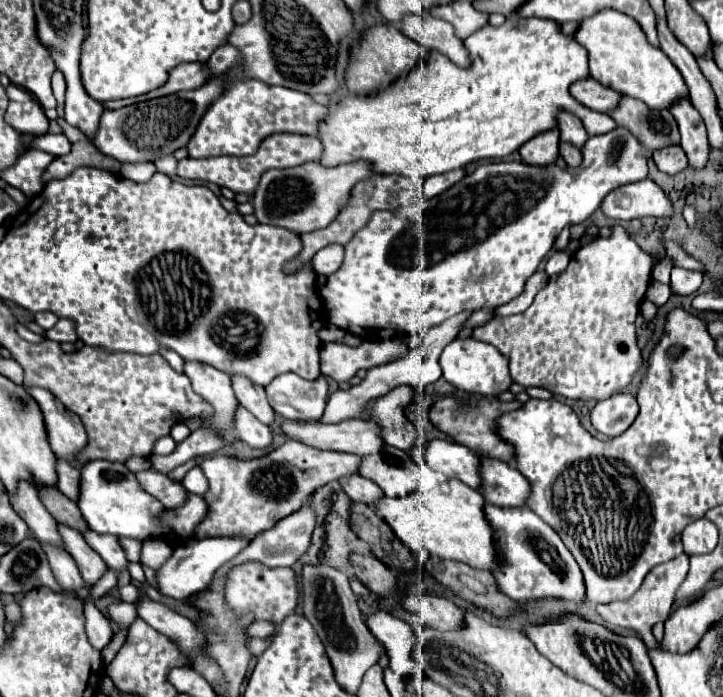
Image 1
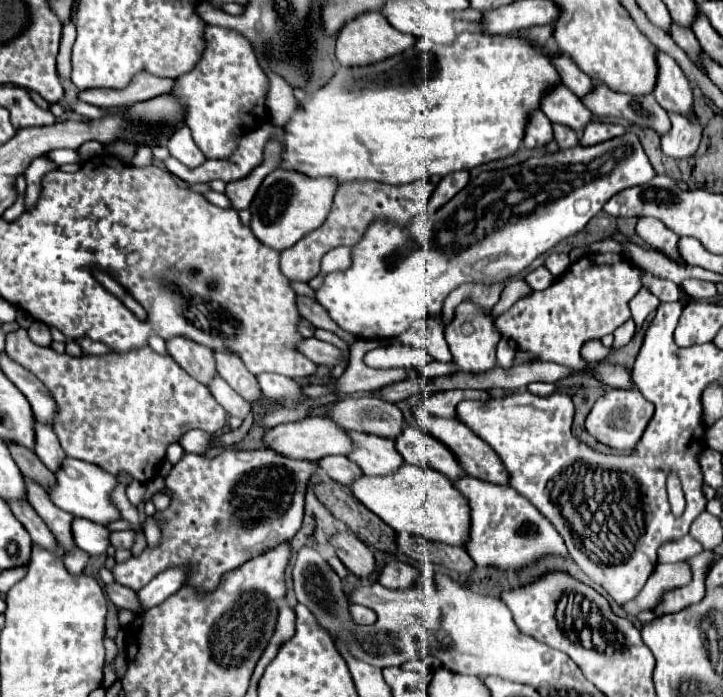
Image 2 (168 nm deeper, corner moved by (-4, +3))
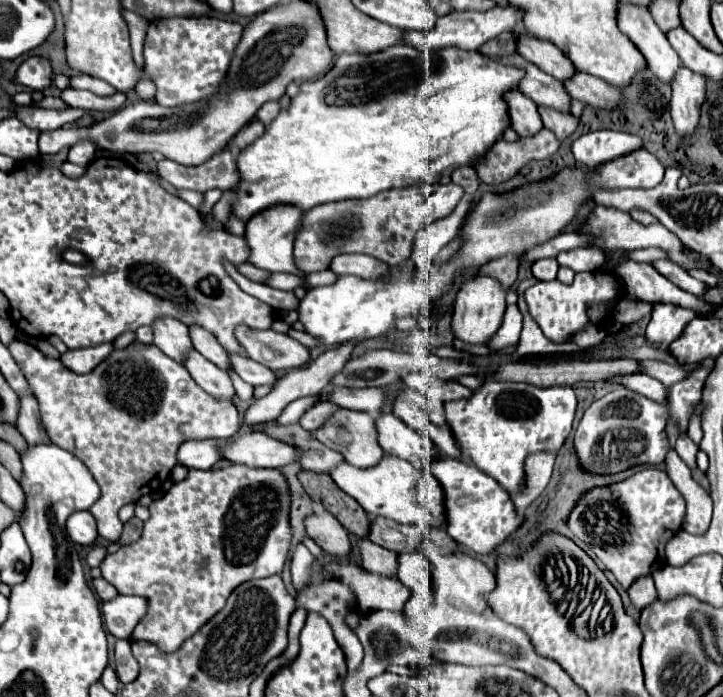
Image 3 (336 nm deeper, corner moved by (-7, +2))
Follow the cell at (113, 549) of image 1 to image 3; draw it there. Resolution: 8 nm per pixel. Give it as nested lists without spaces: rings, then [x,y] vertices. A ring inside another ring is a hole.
[[[78,511],[72,513],[66,521],[68,535],[72,537],[74,543],[78,545],[94,545],[98,531],[96,531],[96,521],[88,511]]]

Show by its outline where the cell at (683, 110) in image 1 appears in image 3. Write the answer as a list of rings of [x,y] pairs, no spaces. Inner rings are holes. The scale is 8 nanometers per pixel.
[[[618,3],[616,21],[624,35],[640,49],[648,69],[664,83],[674,79],[678,67],[682,67],[680,57],[668,43],[666,35],[656,27],[648,7],[632,7],[628,3]]]

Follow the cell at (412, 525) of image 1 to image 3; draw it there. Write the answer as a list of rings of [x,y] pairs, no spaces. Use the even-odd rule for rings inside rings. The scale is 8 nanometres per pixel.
[[[384,455],[376,467],[368,469],[352,467],[344,461],[330,471],[330,477],[344,493],[356,499],[370,517],[382,515],[398,523],[444,527],[444,495],[438,481],[432,479],[424,469],[418,469],[404,459]]]

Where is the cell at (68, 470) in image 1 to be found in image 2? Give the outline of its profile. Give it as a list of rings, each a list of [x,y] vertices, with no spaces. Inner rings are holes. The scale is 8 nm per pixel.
[[[35,422],[35,436],[37,436],[37,444],[35,444],[35,454],[41,458],[41,462],[51,470],[57,472],[61,468],[61,462],[65,458],[65,452],[61,450],[61,444],[57,442],[55,432],[45,426]]]

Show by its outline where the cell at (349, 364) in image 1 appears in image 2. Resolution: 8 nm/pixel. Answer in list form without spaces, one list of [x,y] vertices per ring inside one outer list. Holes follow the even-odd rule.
[[[307,338],[301,342],[301,352],[313,360],[315,364],[321,364],[321,366],[329,366],[329,368],[335,368],[343,362],[343,350],[329,344],[329,342],[321,342],[317,338]]]

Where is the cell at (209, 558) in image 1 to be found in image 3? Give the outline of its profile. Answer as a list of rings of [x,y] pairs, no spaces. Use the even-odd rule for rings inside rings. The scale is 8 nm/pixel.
[[[118,595],[100,605],[104,625],[116,639],[130,639],[134,627],[146,613],[146,599]]]

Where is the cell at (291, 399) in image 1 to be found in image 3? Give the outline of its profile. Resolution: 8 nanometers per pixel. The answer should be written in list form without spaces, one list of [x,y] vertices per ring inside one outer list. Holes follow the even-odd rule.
[[[228,353],[228,357],[230,357],[230,363],[232,363],[232,369],[234,369],[234,373],[242,379],[242,381],[246,381],[246,383],[250,383],[250,385],[270,385],[270,383],[276,383],[278,381],[278,377],[268,369],[268,367],[264,367],[264,365],[260,365],[260,363],[256,363],[256,361],[252,361],[250,357],[244,357],[244,355],[232,355],[232,353]]]

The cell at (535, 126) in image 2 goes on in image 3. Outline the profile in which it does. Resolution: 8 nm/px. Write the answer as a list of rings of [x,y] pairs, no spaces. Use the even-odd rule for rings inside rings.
[[[510,91],[504,95],[504,101],[508,105],[508,117],[510,117],[510,127],[520,135],[520,137],[530,137],[536,135],[544,125],[538,115],[536,103],[522,95],[520,91]]]

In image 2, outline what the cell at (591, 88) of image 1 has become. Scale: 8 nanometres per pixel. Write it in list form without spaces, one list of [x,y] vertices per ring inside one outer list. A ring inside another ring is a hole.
[[[561,56],[561,58],[553,58],[553,64],[563,80],[563,84],[573,92],[577,94],[579,98],[585,98],[585,94],[593,92],[595,84],[593,80],[579,70],[579,66],[569,58],[569,56]]]

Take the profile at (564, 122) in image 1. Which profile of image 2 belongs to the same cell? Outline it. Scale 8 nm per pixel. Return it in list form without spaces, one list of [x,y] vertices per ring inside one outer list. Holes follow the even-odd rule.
[[[559,84],[557,88],[553,88],[545,100],[541,102],[541,112],[547,114],[547,118],[553,124],[563,124],[573,128],[577,134],[583,132],[583,128],[589,124],[591,120],[591,112],[589,108],[581,102],[581,98],[577,98],[571,90],[567,90],[563,84]]]

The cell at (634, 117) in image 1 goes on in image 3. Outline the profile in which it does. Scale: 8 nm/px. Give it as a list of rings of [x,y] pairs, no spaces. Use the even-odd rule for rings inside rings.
[[[576,71],[576,75],[572,75],[572,81],[564,83],[564,89],[572,95],[572,99],[578,99],[592,107],[612,109],[622,101],[620,91],[616,87],[582,71]]]

